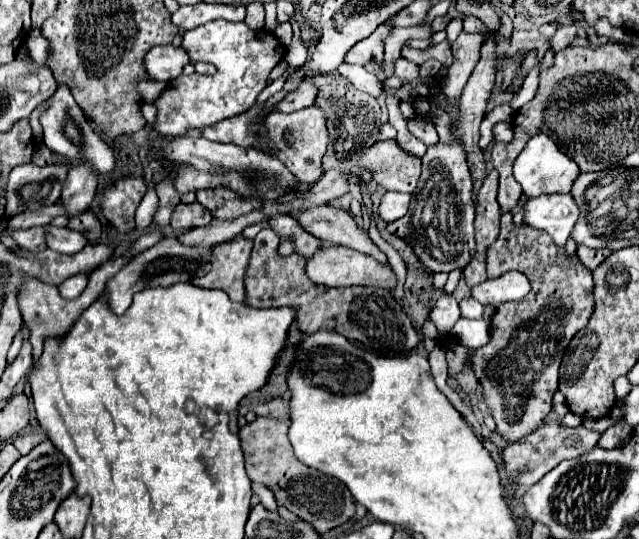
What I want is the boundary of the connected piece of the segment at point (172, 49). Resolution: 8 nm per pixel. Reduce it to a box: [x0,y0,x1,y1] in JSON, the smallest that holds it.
[144,46,190,82]

